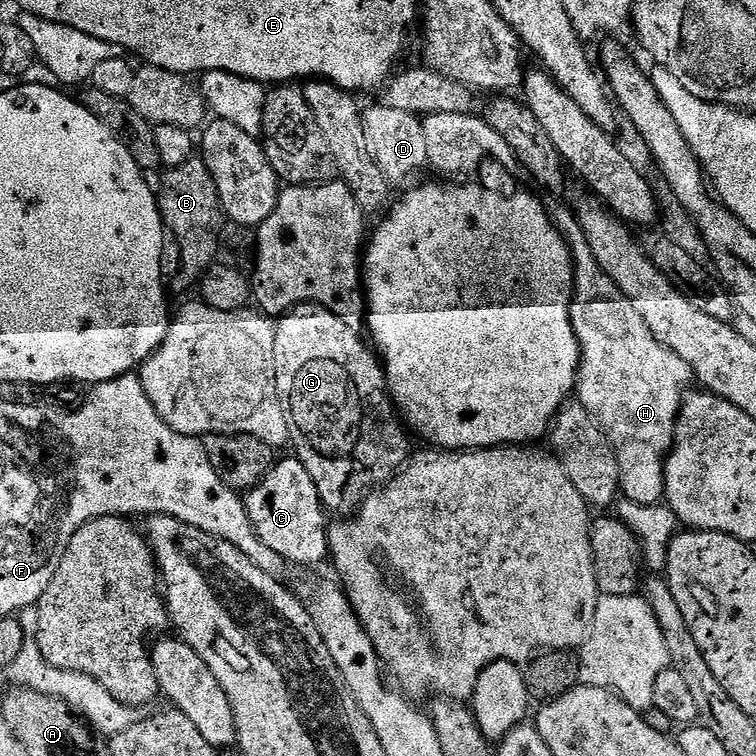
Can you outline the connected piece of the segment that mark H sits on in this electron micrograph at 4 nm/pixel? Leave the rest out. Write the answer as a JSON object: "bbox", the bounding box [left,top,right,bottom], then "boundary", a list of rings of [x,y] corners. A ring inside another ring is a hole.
{"bbox":[554,211,693,506],"boundary":[[[571,211],[555,213],[554,223],[572,250],[572,331],[580,339],[581,350],[578,402],[596,419],[596,423],[607,432],[612,441],[612,448],[618,458],[623,499],[638,502],[642,506],[661,503],[664,500],[664,464],[672,450],[672,443],[676,440],[676,420],[680,417],[680,404],[693,383],[693,370],[686,366],[686,362],[682,362],[682,358],[666,350],[666,346],[662,346],[654,334],[650,334],[646,322],[642,322],[642,317],[638,315],[638,310],[634,310],[622,290],[610,282],[610,278],[598,266],[594,254],[590,254],[575,215]]]}

